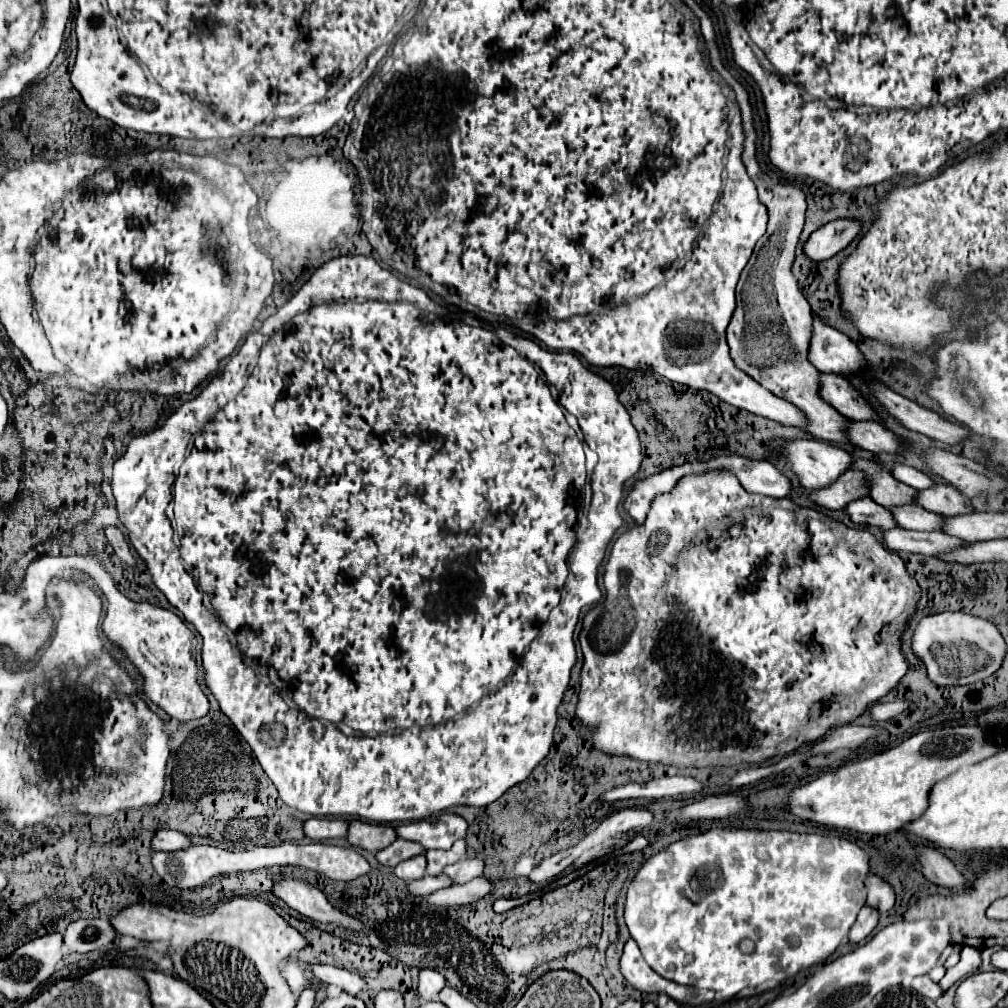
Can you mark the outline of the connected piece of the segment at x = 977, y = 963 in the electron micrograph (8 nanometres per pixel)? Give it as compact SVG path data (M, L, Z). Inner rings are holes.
M963 947L961 951L961 961L957 965L947 969L945 977L939 981L943 989L949 989L957 981L965 979L969 974L979 971L981 967L981 951L977 947Z

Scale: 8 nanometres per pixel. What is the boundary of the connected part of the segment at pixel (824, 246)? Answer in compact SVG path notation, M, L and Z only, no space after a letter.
M837 219L817 229L805 243L805 255L811 261L823 261L843 251L861 233L861 221Z

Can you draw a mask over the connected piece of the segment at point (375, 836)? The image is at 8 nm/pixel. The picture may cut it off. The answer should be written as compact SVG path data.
M355 819L349 823L349 829L347 829L349 845L367 849L371 853L391 845L393 839L397 839L395 829L389 825L381 825L381 823L367 823L367 821Z

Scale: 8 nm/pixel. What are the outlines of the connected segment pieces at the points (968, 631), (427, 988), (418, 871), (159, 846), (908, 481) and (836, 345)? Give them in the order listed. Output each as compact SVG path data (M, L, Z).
M943 611L919 619L911 649L921 659L927 669L927 677L935 685L967 685L993 675L1005 655L1005 641L999 629L987 619L963 613L963 611Z
M421 969L419 971L419 987L417 987L417 997L421 1001L433 1001L437 999L437 993L447 985L445 977L433 969Z
M421 853L421 855L415 855L415 857L407 859L407 861L401 861L393 871L395 871L395 875L399 879L411 881L411 879L419 879L419 877L425 875L425 865L427 865L425 853Z
M161 829L155 833L151 847L155 851L179 851L179 849L189 849L193 843L185 833L171 831L171 829Z
M895 463L895 467L891 469L891 473L893 473L893 477L895 477L897 481L901 481L901 483L905 483L905 485L917 489L917 491L921 491L921 489L925 489L925 487L929 487L929 485L935 485L923 471L915 469L915 467L901 465L901 463Z
M813 313L813 331L809 343L809 363L821 373L863 373L867 361L859 353L857 345L841 331L829 327L817 313Z

